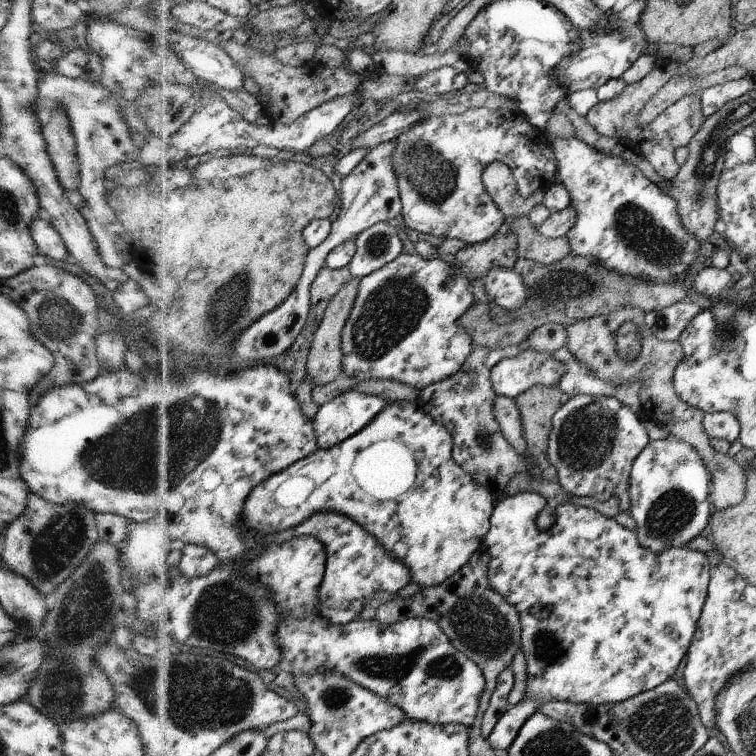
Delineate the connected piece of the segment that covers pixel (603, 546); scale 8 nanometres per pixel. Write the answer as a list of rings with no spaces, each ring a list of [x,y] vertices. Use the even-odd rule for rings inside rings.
[[[520,492],[516,496],[507,497],[500,503],[495,503],[493,515],[490,518],[489,535],[485,538],[484,546],[490,554],[489,578],[490,586],[497,592],[500,592],[508,602],[516,608],[520,615],[522,633],[521,633],[521,651],[528,666],[529,688],[526,688],[526,698],[512,706],[498,720],[496,726],[490,734],[487,741],[494,749],[508,750],[516,741],[517,734],[521,731],[522,726],[535,713],[539,713],[537,702],[548,702],[548,700],[570,700],[577,704],[584,703],[598,704],[615,704],[626,701],[627,699],[637,697],[638,694],[656,688],[658,684],[672,679],[674,672],[678,670],[682,658],[689,653],[689,647],[693,643],[693,638],[697,633],[697,626],[700,622],[702,606],[705,606],[706,588],[708,578],[712,578],[710,565],[707,556],[701,552],[688,550],[687,547],[670,548],[664,552],[650,552],[638,542],[638,534],[635,531],[628,530],[616,522],[615,518],[606,518],[593,508],[584,508],[575,506],[572,503],[559,504],[556,510],[552,512],[552,520],[549,524],[543,524],[539,520],[539,514],[548,509],[548,502],[536,492]]]

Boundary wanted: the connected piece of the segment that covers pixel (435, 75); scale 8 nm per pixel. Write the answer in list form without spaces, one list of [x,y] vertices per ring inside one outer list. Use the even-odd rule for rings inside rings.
[[[446,66],[423,74],[415,85],[415,91],[432,96],[458,92],[470,82],[469,76],[456,67]]]

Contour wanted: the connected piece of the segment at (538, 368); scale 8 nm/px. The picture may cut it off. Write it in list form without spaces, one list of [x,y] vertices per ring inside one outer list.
[[[525,344],[521,354],[494,366],[491,381],[498,396],[516,398],[537,385],[558,386],[564,372],[552,353],[537,352]]]

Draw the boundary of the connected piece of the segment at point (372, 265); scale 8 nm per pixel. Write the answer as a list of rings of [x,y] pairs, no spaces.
[[[380,223],[358,236],[359,251],[348,266],[354,277],[364,279],[402,256],[404,242],[398,230]]]

